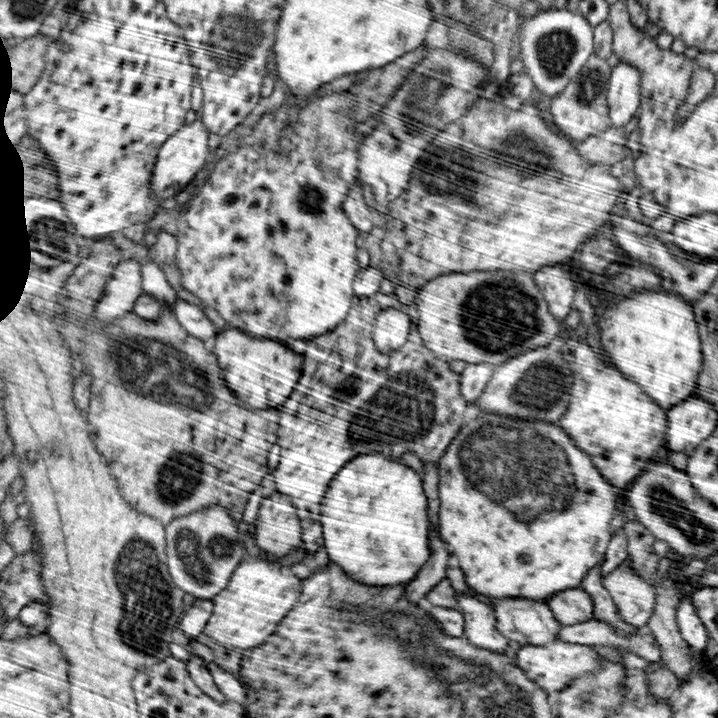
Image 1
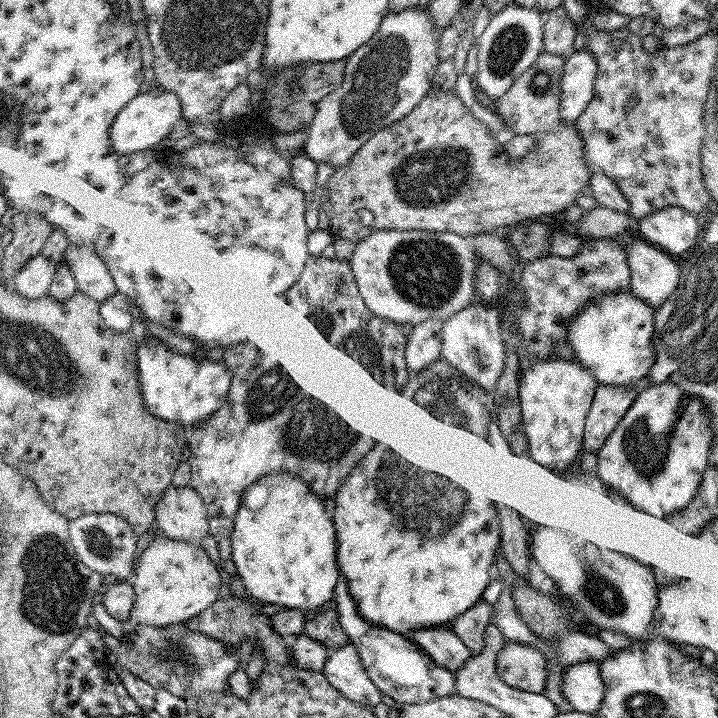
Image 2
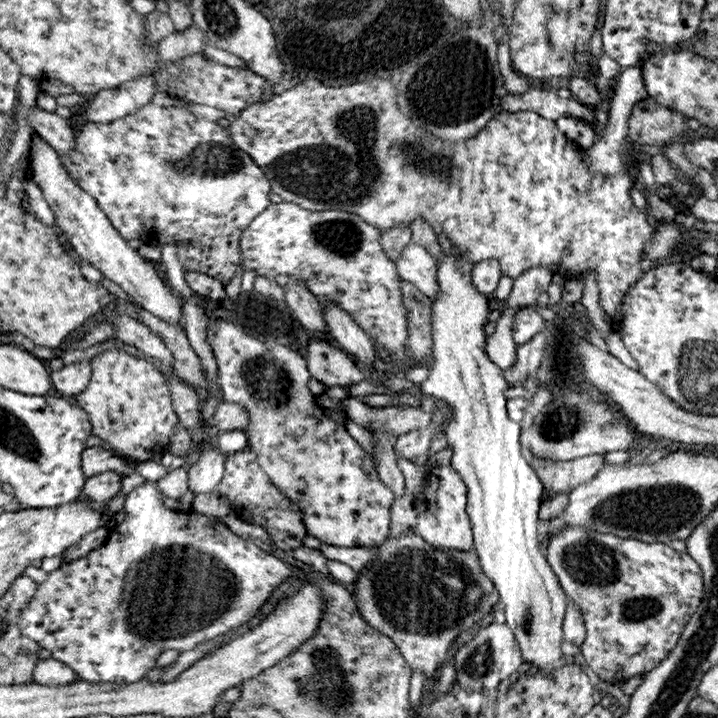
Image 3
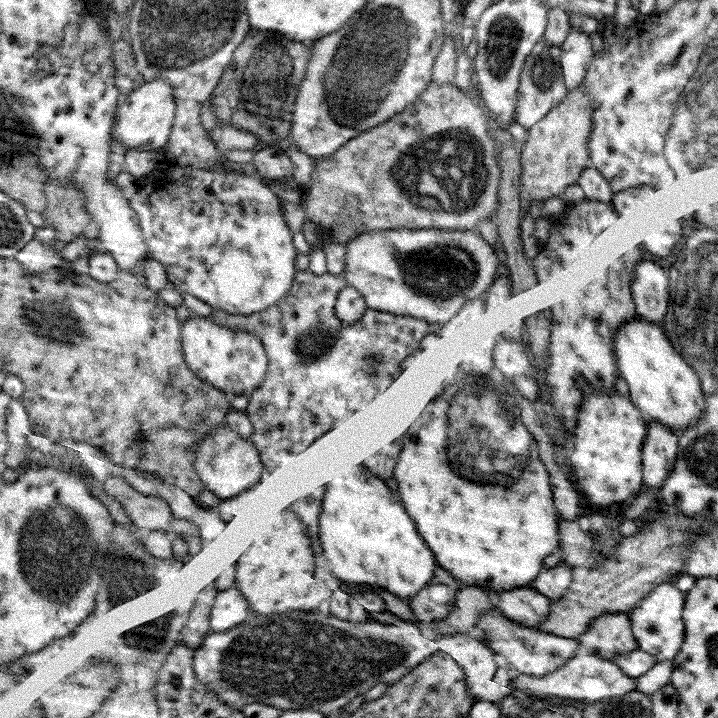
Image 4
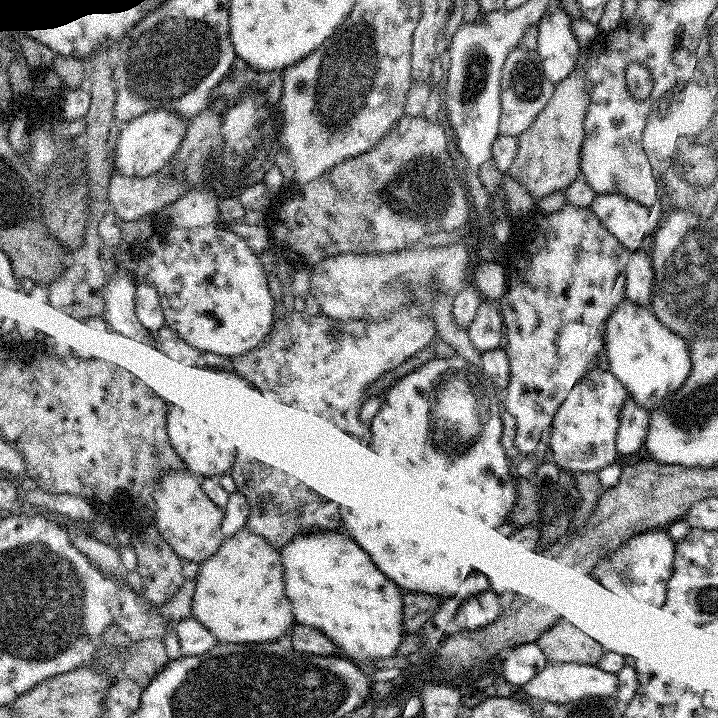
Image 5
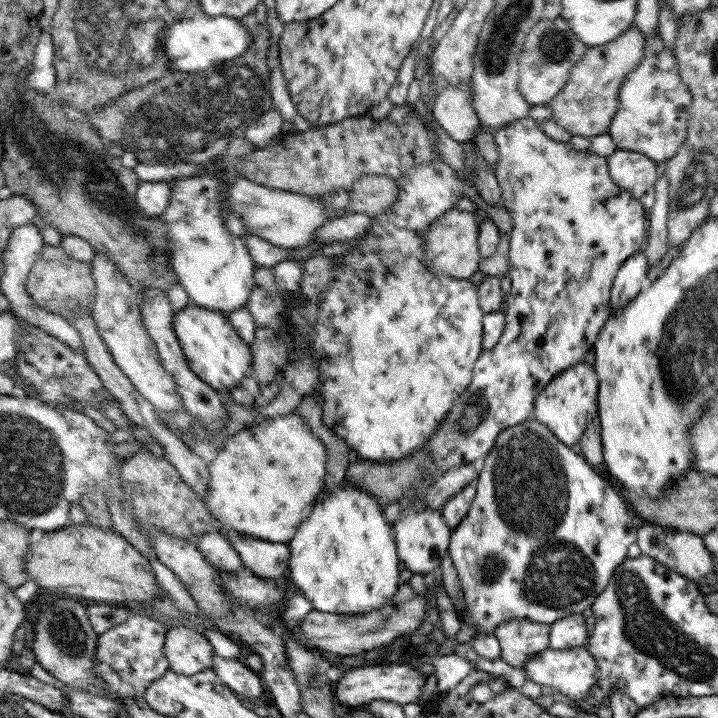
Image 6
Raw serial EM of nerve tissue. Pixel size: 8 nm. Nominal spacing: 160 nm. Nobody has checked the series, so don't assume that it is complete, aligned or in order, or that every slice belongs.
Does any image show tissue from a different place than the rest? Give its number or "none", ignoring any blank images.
3

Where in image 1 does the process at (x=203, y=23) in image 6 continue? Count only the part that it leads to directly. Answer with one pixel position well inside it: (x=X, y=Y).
(x=182, y=160)

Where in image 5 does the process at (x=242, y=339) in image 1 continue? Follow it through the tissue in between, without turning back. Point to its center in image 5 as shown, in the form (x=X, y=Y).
(x=207, y=446)

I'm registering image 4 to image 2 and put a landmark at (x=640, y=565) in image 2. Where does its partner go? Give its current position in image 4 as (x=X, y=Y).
(x=717, y=523)

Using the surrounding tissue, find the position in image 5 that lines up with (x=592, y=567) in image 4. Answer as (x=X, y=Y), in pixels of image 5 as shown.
(x=570, y=528)

